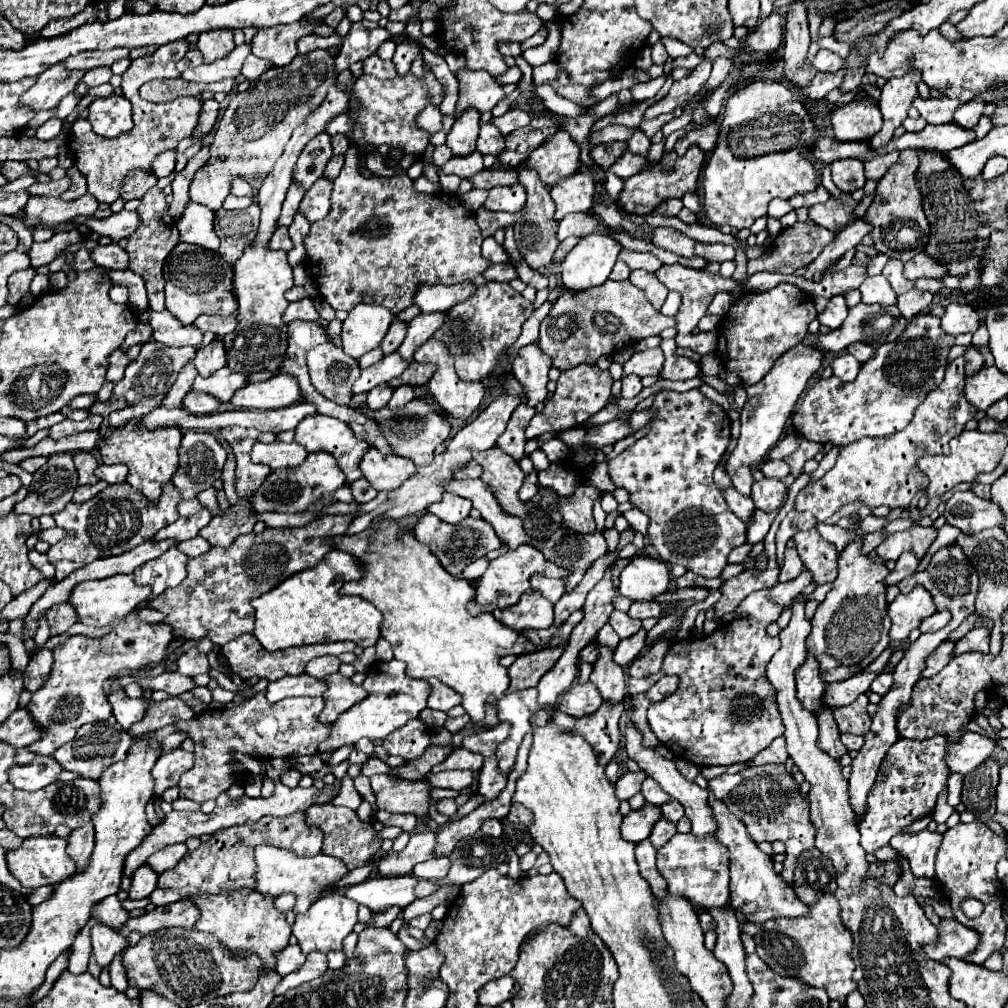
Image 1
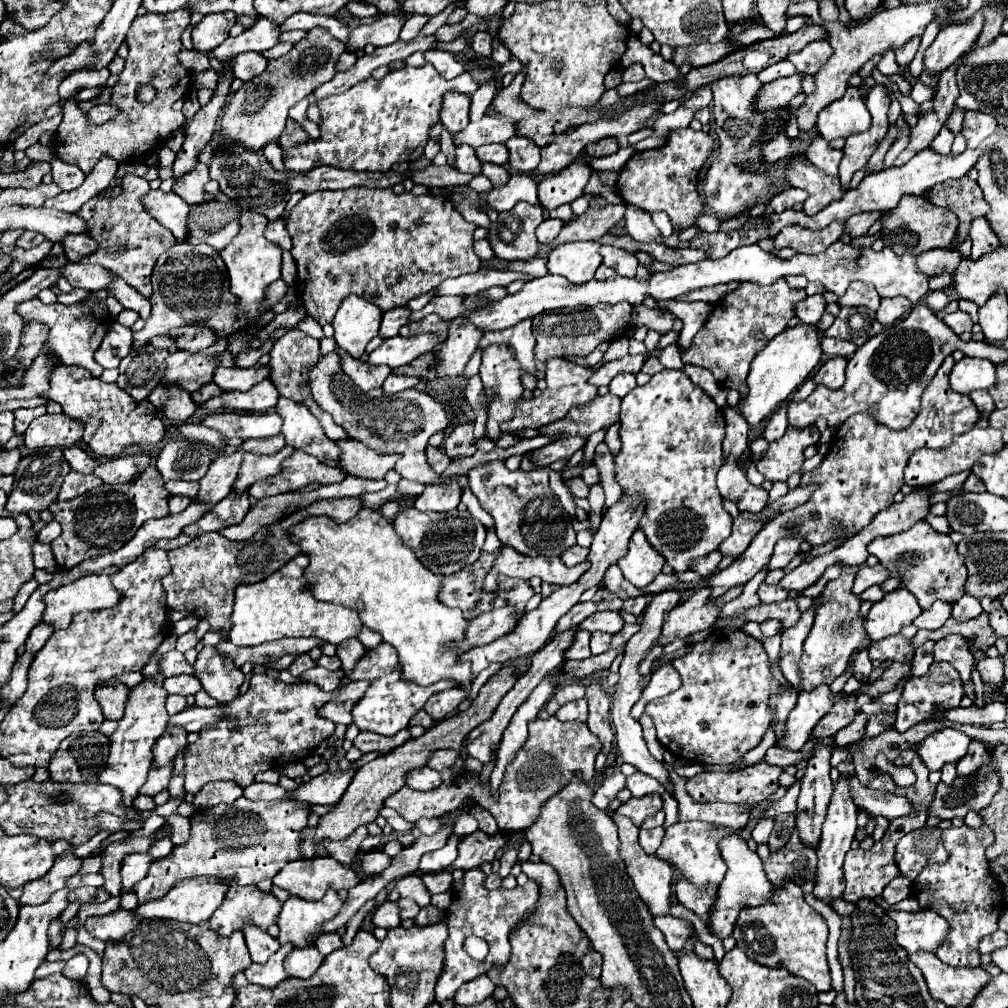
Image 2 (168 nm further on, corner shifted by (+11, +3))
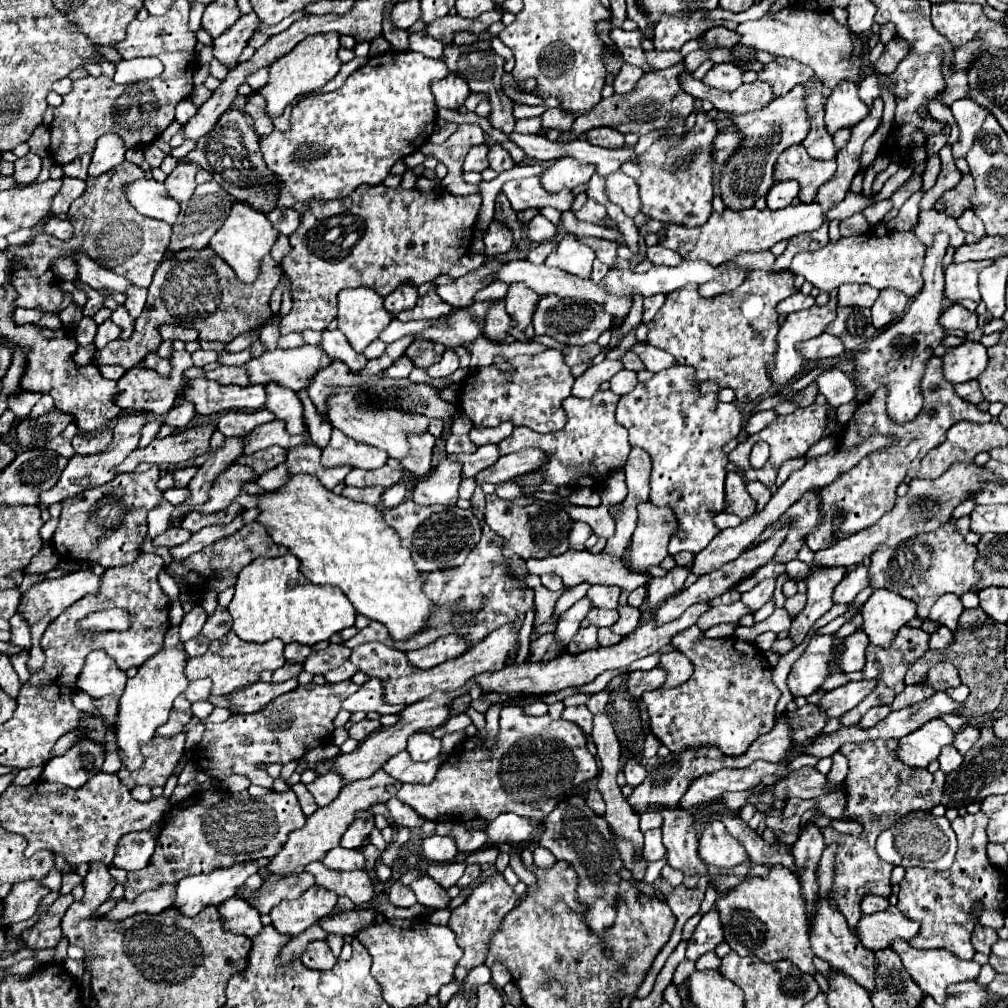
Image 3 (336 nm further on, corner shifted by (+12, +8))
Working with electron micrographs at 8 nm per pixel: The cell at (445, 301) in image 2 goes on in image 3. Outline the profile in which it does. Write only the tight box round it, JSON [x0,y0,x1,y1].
[436,261,502,307]

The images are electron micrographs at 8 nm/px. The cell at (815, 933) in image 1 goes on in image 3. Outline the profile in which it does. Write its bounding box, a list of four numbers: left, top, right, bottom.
[714,865,816,973]

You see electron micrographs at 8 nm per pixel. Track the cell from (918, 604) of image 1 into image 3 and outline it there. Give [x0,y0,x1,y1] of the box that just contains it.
[862,589,916,647]

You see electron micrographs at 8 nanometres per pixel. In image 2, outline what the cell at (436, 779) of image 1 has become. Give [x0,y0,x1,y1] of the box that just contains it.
[407,766,441,790]

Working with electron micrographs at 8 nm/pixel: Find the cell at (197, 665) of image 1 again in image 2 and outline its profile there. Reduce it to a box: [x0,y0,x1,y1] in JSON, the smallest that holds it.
[177,628,197,652]

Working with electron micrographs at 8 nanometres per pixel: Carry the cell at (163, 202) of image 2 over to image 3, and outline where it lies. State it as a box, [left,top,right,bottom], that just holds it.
[126,179,180,225]

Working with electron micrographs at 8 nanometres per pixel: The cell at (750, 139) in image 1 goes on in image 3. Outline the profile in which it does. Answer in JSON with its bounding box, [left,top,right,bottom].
[702,63,744,91]

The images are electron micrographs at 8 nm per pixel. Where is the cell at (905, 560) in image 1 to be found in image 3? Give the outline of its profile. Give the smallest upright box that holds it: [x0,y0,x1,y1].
[834,565,870,603]

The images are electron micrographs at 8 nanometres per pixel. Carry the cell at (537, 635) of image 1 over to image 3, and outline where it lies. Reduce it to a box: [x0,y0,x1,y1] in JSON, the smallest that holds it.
[588,585,620,609]

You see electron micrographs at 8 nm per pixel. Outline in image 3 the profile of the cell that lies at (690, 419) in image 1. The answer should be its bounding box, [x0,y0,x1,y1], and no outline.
[616,365,742,555]

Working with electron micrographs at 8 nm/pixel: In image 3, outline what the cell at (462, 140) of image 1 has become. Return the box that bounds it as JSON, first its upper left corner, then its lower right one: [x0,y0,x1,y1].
[432,73,470,111]

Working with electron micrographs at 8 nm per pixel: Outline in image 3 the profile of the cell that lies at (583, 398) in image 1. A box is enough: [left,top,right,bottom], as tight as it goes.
[460,349,574,433]

